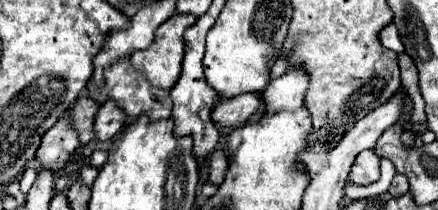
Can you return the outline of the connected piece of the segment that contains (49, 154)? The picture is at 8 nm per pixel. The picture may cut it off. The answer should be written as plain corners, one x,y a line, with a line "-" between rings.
62,116
60,122
56,122
42,136
42,142
36,150
34,160
38,162
38,168
48,168
54,174
58,174
70,162
70,156
74,154
76,146
78,146
78,140
72,128
72,120
68,116

